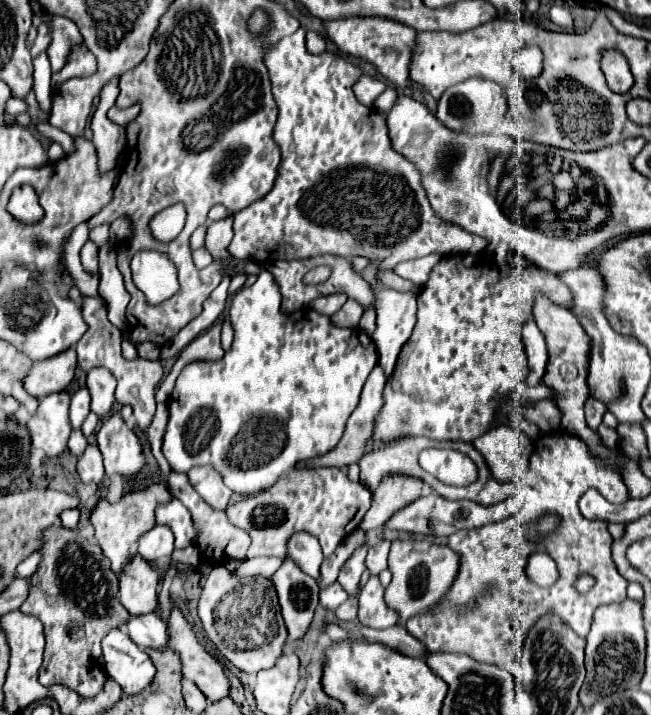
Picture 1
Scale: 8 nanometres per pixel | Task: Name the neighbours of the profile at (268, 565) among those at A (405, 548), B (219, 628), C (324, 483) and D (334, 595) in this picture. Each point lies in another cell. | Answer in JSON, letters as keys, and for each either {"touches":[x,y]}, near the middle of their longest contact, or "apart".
{"A":"apart","B":{"touches":[248,576]},"C":{"touches":[265,556]},"D":"apart"}

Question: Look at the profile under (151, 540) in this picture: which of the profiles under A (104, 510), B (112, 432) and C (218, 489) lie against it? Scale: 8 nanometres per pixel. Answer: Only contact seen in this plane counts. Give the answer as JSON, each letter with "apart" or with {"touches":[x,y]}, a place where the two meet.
{"A":{"touches":[144,533]},"B":"apart","C":"apart"}

